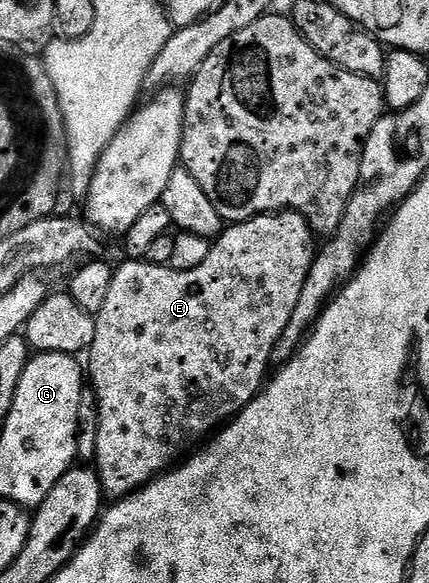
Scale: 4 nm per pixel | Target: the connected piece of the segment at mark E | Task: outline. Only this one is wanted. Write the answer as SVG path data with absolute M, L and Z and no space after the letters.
M281 211L274 215L258 215L247 220L246 223L230 224L223 234L212 242L209 257L205 257L205 261L201 261L197 269L175 271L170 265L158 267L146 261L123 261L120 267L114 268L115 276L109 285L109 297L105 297L105 305L101 305L99 314L95 316L93 345L85 355L85 375L89 380L90 390L95 392L99 411L93 466L99 472L99 480L104 492L112 500L118 501L124 495L131 495L147 483L154 481L180 458L178 455L182 451L190 452L192 450L190 447L198 439L206 440L212 432L234 419L263 390L269 375L267 366L272 366L277 341L281 333L285 333L285 325L289 325L293 317L293 309L297 309L301 289L305 289L309 269L317 254L315 242L317 242L316 236L303 215L298 215L295 211Z

